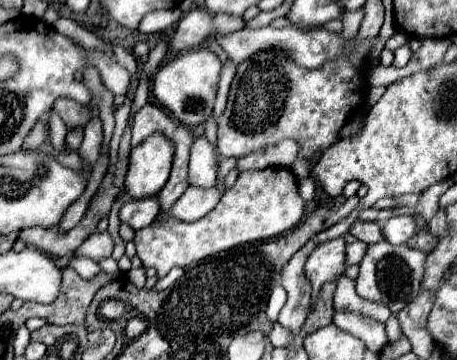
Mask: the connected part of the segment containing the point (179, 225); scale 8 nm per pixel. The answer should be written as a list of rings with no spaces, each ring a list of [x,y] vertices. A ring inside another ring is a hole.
[[[269,167],[241,173],[239,181],[225,191],[217,207],[201,219],[185,223],[175,217],[167,217],[161,223],[151,223],[149,227],[135,231],[133,241],[143,267],[155,267],[157,275],[163,277],[171,267],[187,267],[203,257],[237,245],[273,239],[295,227],[303,213],[305,199],[299,193],[299,181],[293,177],[293,171],[289,167]]]

